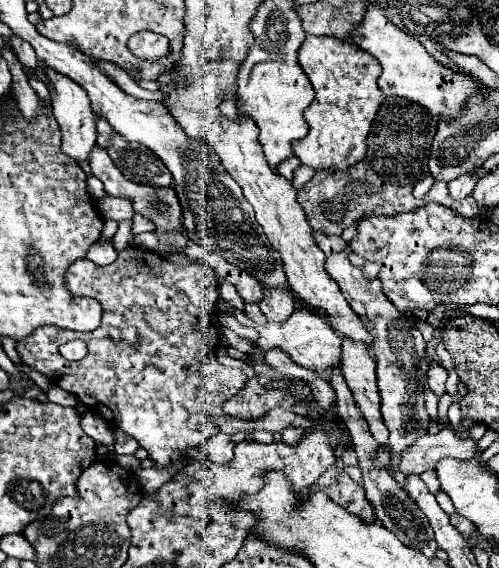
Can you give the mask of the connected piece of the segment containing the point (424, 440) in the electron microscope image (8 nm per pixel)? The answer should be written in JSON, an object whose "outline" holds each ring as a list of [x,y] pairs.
{"outline":[[[450,430],[438,434],[424,434],[412,446],[402,452],[402,462],[394,468],[404,474],[422,474],[426,470],[434,470],[434,464],[446,456],[452,458],[470,458],[476,454],[476,442],[458,440]]]}

